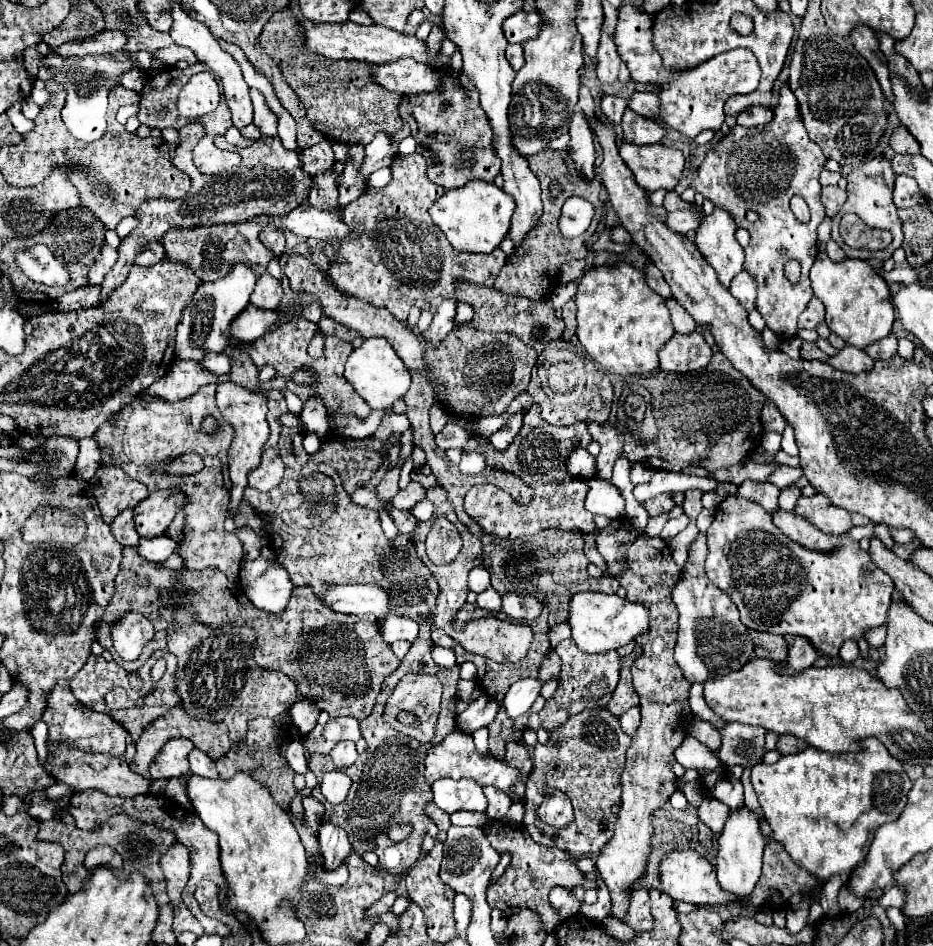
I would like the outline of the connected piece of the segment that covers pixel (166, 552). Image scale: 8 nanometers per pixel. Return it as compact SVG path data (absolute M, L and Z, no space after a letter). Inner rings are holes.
M160 535L160 537L152 537L152 539L142 537L138 543L138 553L150 563L166 561L174 549L176 549L176 541L170 539L168 535Z

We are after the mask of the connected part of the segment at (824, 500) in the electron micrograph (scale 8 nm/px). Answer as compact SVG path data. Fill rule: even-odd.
M820 493L812 497L800 497L794 513L798 513L800 517L804 517L822 533L828 533L828 535L842 535L852 527L850 513L846 509L832 505L830 499Z

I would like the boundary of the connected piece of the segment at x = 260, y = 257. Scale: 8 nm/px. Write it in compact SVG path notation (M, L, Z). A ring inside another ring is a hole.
M254 217L250 221L242 223L228 223L228 225L210 225L210 227L194 227L194 229L170 229L162 245L166 249L166 259L186 263L190 269L202 279L202 283L216 281L220 277L226 277L230 269L244 261L248 263L256 275L266 273L268 261L274 257L258 239L258 233L262 231L262 221L260 217Z

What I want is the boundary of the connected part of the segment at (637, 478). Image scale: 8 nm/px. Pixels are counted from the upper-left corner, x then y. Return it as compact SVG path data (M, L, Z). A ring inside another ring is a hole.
M635 463L630 470L630 480L634 485L641 484L642 482L649 482L654 473L654 469L644 466L641 463Z

